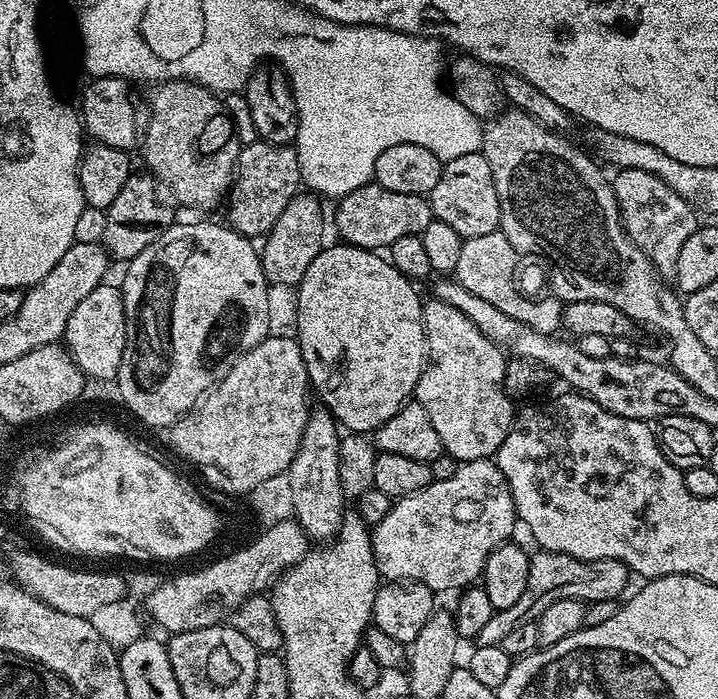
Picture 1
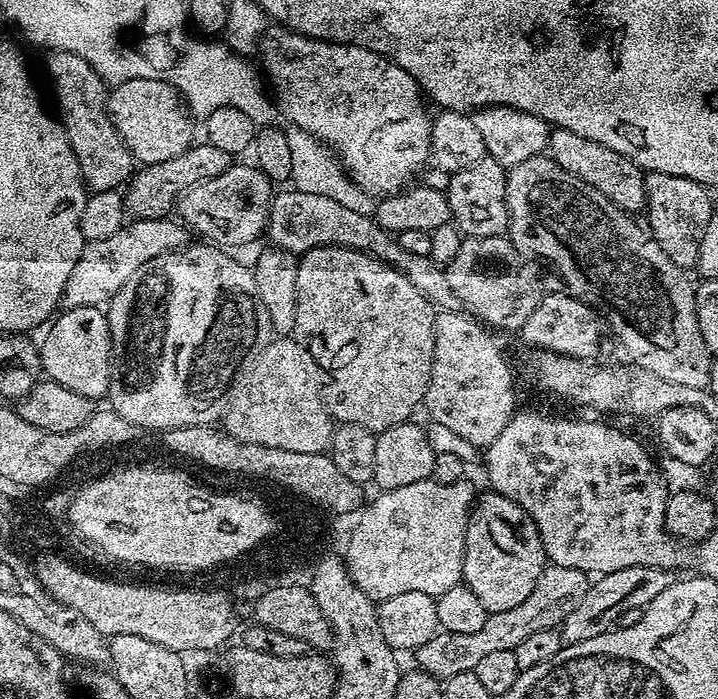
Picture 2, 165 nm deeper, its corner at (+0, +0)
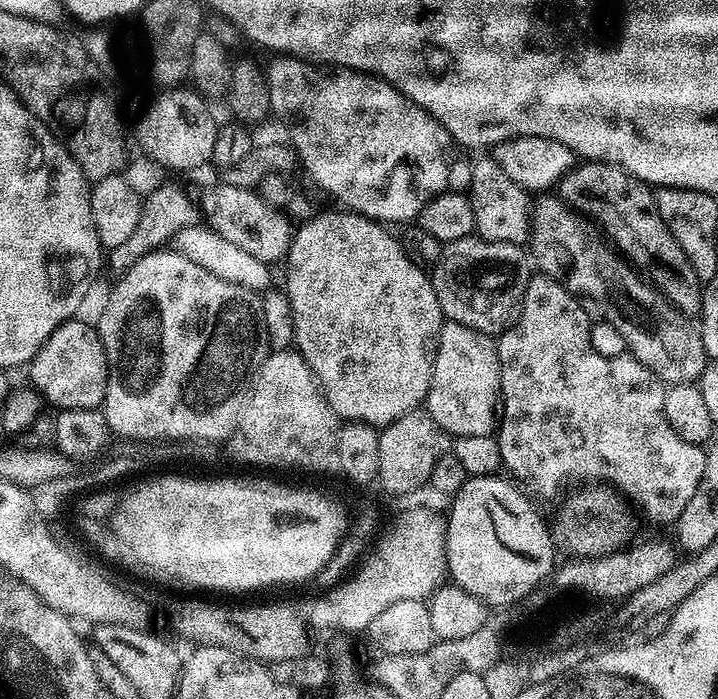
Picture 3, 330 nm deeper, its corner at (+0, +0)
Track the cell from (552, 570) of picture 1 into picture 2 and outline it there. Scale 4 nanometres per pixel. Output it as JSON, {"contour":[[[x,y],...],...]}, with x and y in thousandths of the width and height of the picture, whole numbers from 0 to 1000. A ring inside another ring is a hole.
{"contour":[[[765,805],[755,815],[744,844],[738,844],[727,867],[716,867],[716,873],[681,878],[677,884],[677,896],[671,896],[671,901],[660,907],[632,907],[617,901],[609,904],[604,913],[599,913],[599,918],[593,918],[593,924],[578,928],[578,954],[597,961],[614,976],[624,973],[632,964],[662,961],[666,946],[681,938],[684,933],[717,930],[721,918],[727,918],[727,913],[735,911],[737,907],[744,907],[744,901],[779,900],[794,878],[794,873],[799,873],[799,867],[805,867],[805,861],[816,856],[820,840],[820,820],[799,815],[794,810]]]}

